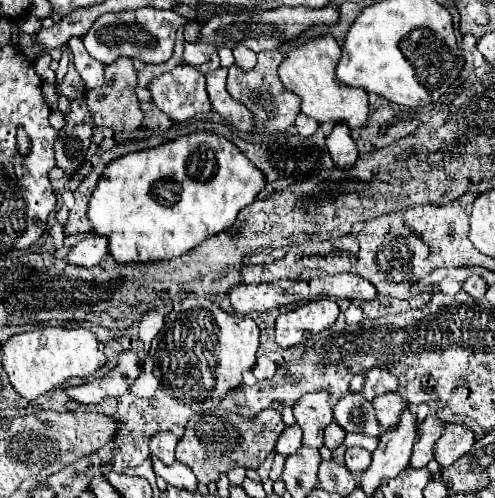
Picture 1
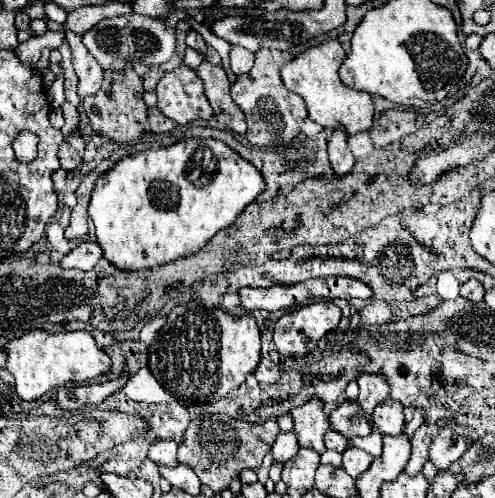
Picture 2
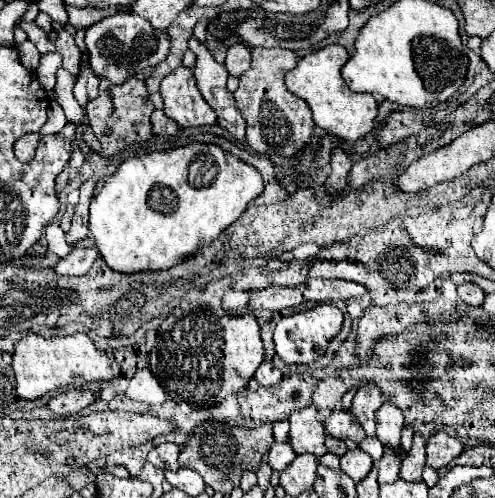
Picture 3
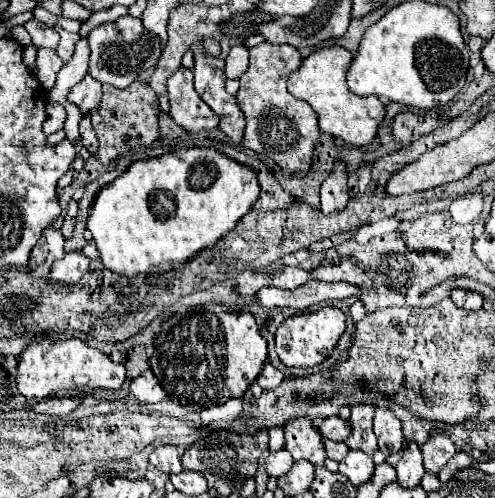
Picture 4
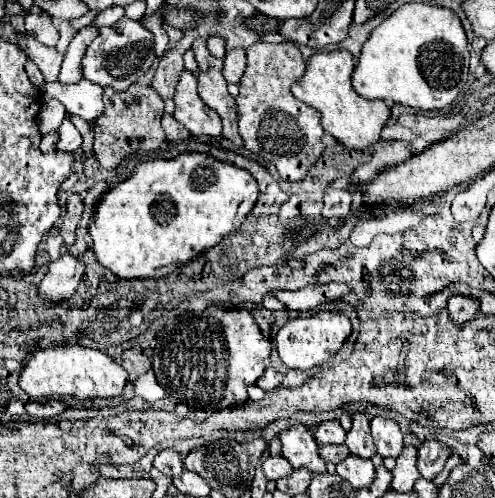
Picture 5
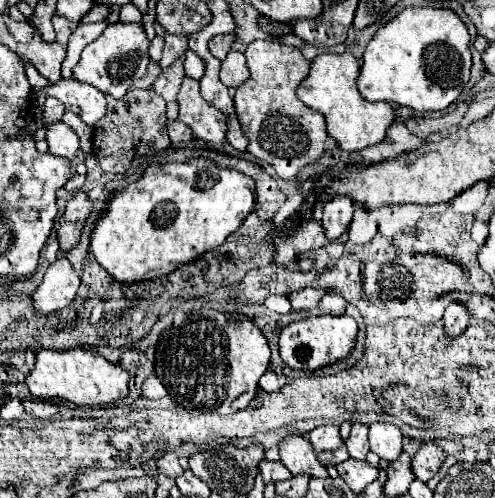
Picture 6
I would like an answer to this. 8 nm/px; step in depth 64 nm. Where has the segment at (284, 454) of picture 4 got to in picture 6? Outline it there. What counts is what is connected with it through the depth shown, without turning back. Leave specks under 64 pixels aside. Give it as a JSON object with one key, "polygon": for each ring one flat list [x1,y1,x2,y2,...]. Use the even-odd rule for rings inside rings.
{"polygon":[[262,460,260,462,260,474,264,478,264,482,280,482,280,480,288,480,292,474,288,472,288,468,284,468,282,462,268,462,268,460]]}

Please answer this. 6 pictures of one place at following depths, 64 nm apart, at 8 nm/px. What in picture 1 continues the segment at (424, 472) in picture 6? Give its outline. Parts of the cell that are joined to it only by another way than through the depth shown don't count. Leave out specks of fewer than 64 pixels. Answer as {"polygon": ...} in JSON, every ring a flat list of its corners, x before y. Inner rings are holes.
{"polygon":[[454,422,446,424,446,430,442,438,436,442,434,456,440,466,450,466,454,460,458,460,462,454,466,454,476,440,476,434,470,426]]}

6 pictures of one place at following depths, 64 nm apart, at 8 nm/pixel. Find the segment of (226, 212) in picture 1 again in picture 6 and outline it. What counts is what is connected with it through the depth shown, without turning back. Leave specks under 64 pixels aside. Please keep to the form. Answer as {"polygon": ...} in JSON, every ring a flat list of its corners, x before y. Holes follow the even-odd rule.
{"polygon":[[192,158,182,164,152,164,136,182,112,194,102,220,98,220,92,230,90,254,118,282,130,284,160,278,174,272,178,266,188,264,198,256,218,248,226,240,226,236,238,230,244,218,254,210,254,202,254,180,250,176,244,176,242,172,236,172,234,168,218,170,212,160,200,158]]}

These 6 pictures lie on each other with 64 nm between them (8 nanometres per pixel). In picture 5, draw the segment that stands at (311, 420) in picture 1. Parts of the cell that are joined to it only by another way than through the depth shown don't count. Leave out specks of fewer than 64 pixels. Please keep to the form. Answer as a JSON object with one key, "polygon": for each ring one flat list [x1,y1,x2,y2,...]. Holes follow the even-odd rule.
{"polygon":[[294,424,280,434,282,456,288,458,292,468,306,466,312,472,326,472,326,462,320,456,320,446,316,444,312,432,304,424]]}

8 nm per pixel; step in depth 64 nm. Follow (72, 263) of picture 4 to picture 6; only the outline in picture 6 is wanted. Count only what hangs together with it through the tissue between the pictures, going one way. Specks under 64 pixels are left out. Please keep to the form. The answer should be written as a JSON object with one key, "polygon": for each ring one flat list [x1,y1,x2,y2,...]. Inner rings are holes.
{"polygon":[[60,256,54,264,48,266,42,284,34,290,32,294,34,308,42,314,62,310,74,300,78,286,80,286,78,272,72,268,68,258]]}

